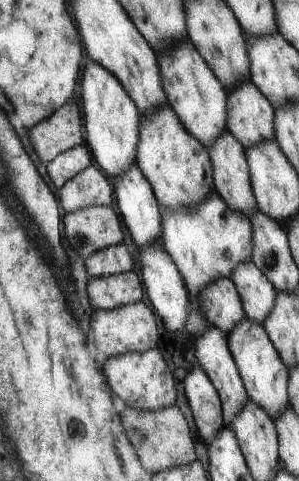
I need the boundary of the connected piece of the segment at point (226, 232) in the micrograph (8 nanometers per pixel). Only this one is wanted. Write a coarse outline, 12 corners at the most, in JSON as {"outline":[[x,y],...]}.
{"outline":[[216,190],[163,216],[163,248],[189,289],[187,330],[212,326],[199,295],[253,262],[249,218]]}

